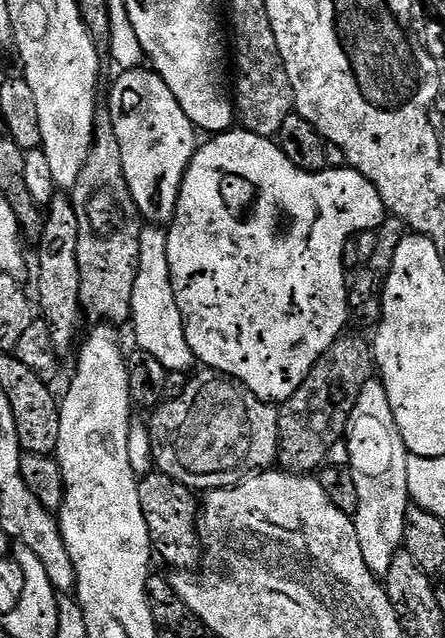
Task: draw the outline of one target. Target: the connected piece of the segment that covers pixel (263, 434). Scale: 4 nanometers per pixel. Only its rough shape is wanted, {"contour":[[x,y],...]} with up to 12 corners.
{"contour":[[199,370],[150,413],[154,467],[231,488],[279,459],[279,409]]}

